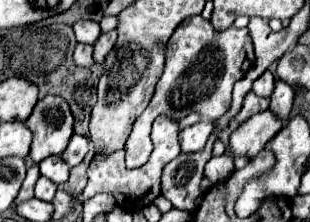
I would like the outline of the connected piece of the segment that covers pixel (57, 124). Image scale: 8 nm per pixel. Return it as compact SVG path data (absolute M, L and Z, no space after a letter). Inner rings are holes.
M44 96L34 106L34 112L26 120L26 126L34 134L28 156L38 164L48 156L62 154L66 150L72 138L74 118L64 98Z

